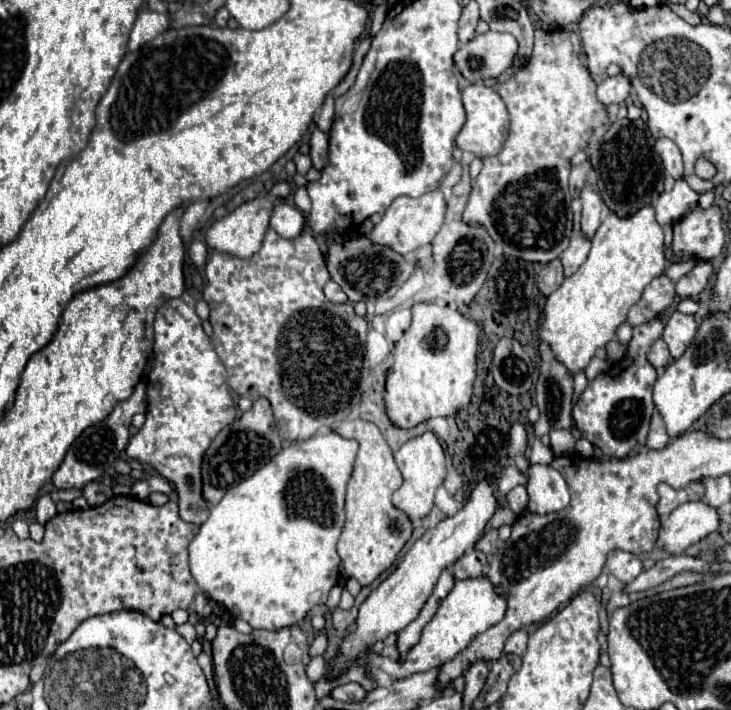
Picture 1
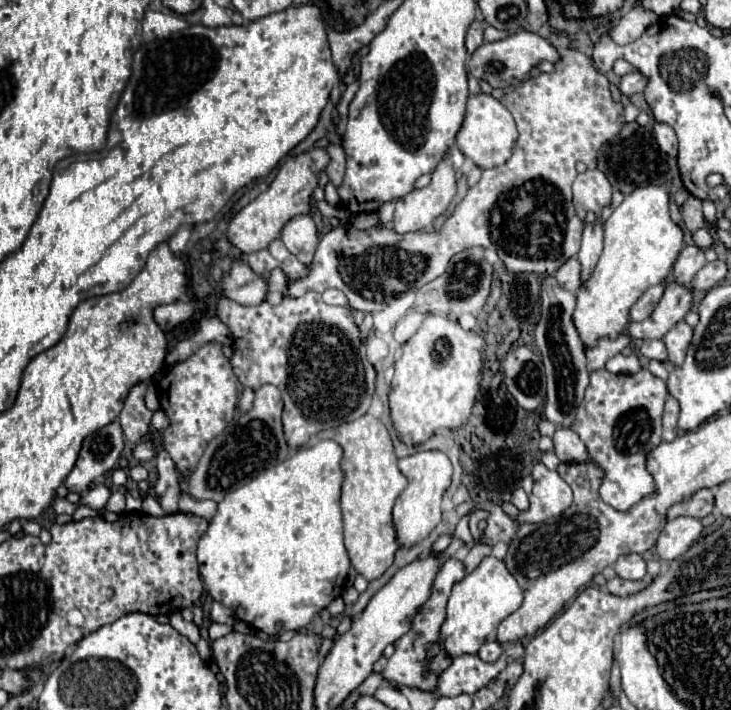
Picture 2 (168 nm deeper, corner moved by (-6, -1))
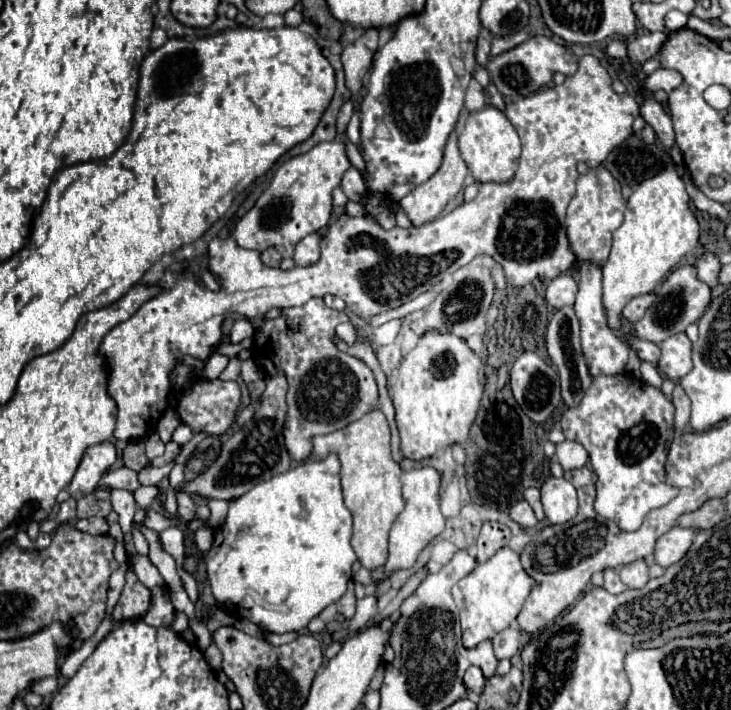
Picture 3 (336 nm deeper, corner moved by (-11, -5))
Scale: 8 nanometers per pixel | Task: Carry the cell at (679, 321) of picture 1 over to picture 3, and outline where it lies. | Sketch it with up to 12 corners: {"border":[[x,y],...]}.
{"border":[[676,333],[660,343],[658,367],[676,381],[692,369],[692,341]]}

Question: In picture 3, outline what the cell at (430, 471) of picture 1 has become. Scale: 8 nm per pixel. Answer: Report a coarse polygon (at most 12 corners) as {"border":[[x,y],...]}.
{"border":[[402,473],[406,507],[390,529],[390,557],[374,581],[408,569],[444,531],[442,475]]}

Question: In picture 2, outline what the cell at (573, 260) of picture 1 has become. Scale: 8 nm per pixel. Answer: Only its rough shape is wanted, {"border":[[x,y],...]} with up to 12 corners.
{"border":[[577,257],[555,273],[563,289],[575,293],[581,287]]}

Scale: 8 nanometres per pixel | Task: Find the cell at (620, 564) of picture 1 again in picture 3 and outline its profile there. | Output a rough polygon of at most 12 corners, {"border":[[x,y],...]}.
{"border":[[634,561],[622,567],[620,579],[630,589],[648,583],[648,565]]}

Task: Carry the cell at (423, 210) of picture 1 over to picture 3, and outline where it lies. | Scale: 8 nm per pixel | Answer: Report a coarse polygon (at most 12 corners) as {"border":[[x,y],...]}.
{"border":[[456,131],[440,169],[400,207],[414,227],[434,221],[464,187]]}

